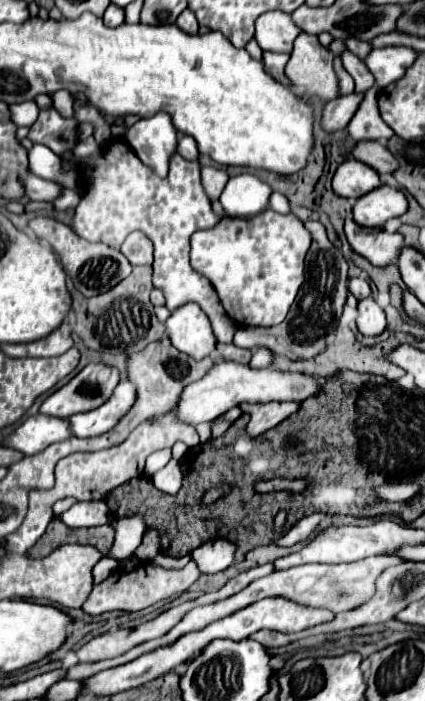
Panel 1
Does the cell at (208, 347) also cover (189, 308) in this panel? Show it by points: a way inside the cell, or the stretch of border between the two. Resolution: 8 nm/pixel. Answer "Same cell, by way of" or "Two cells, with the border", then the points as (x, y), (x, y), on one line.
Same cell, by way of (191, 330)

